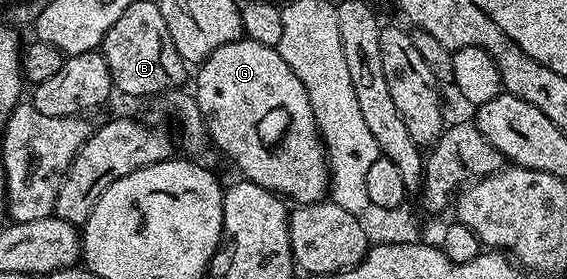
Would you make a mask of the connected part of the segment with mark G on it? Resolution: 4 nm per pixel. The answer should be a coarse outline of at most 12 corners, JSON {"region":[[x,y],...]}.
{"region":[[231,41],[194,73],[211,144],[296,205],[330,174],[279,48]]}

